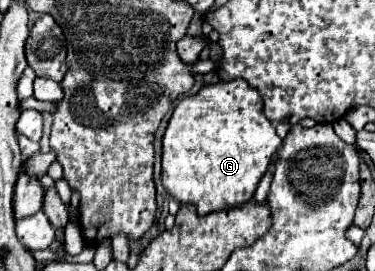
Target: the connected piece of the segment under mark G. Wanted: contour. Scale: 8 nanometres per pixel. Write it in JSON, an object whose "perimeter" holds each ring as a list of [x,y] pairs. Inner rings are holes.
{"perimeter":[[[234,79],[228,83],[204,85],[196,95],[182,99],[168,121],[162,139],[162,185],[178,203],[194,205],[200,217],[212,211],[240,207],[252,199],[280,145],[282,139],[262,113],[262,97],[246,81]]]}

